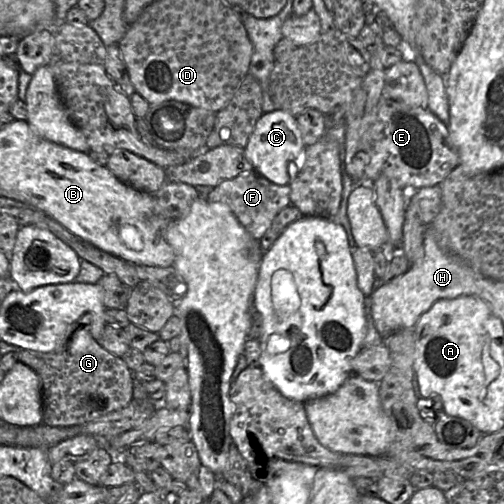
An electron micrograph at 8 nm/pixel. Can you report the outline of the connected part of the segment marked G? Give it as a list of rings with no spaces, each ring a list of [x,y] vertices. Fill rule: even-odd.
[[[76,329],[60,352],[20,349],[18,360],[39,376],[43,424],[69,427],[90,422],[126,407],[133,399],[134,377],[120,357],[101,346],[86,329]]]

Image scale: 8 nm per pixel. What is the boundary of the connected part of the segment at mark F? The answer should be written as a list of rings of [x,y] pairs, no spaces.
[[[251,170],[235,178],[223,181],[211,190],[206,199],[209,202],[219,202],[228,205],[237,220],[252,238],[260,241],[270,227],[275,216],[283,208],[291,204],[290,195],[290,184],[274,184],[264,176]]]

